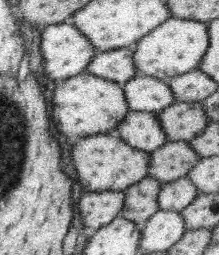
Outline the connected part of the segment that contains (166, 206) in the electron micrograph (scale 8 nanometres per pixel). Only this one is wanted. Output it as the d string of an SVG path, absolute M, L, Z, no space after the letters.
M186 176L162 184L161 188L158 195L158 208L161 211L180 212L200 194L198 187Z

